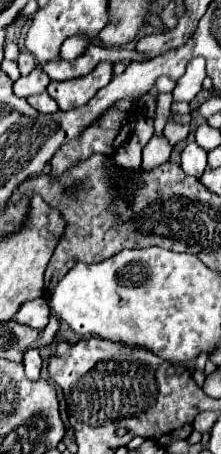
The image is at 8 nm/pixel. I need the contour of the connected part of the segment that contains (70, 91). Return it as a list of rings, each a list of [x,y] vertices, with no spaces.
[[[100,63],[92,73],[84,77],[70,81],[50,81],[46,91],[62,111],[68,111],[72,107],[86,105],[96,95],[96,91],[100,91],[110,83],[110,79],[112,79],[112,65]]]

